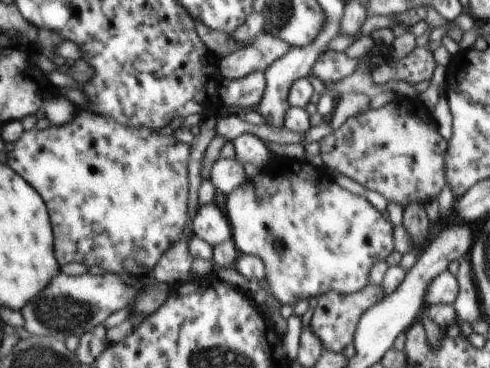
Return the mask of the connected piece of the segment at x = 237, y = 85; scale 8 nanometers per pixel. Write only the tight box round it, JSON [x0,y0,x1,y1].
[219,70,265,108]

